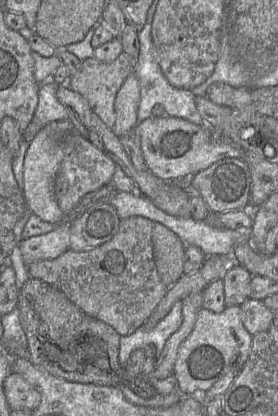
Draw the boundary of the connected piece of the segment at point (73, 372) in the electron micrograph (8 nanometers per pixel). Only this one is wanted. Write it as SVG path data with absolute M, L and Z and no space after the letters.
M30 277L19 289L20 321L28 340L29 359L51 375L71 382L124 384L144 398L159 392L143 376L132 377L119 362L121 335L109 324L84 313L57 288Z

